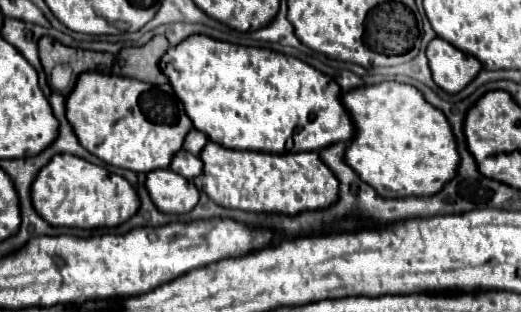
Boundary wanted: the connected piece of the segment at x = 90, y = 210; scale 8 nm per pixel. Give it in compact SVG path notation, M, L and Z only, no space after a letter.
M57 154L51 158L33 182L31 198L33 208L51 226L113 228L127 222L135 210L139 210L139 196L125 178L71 154Z

